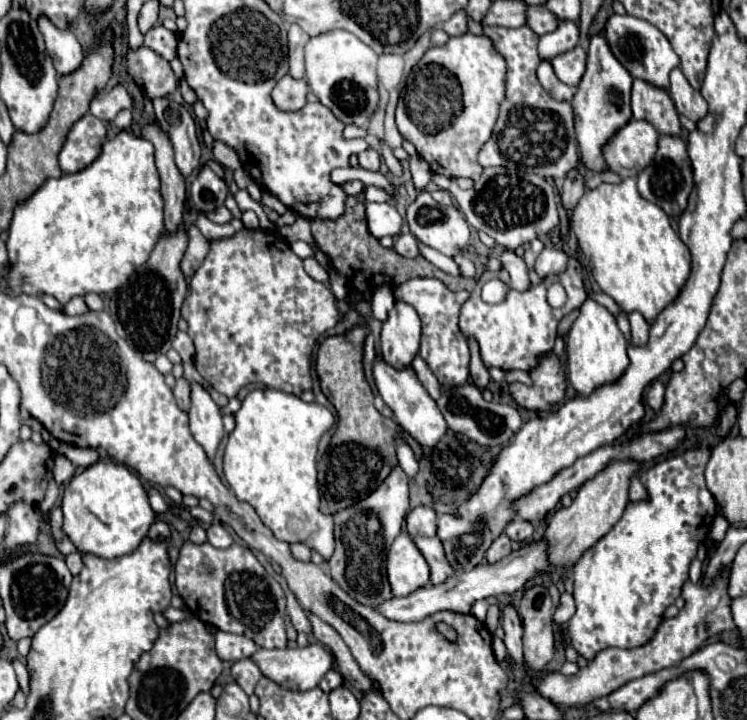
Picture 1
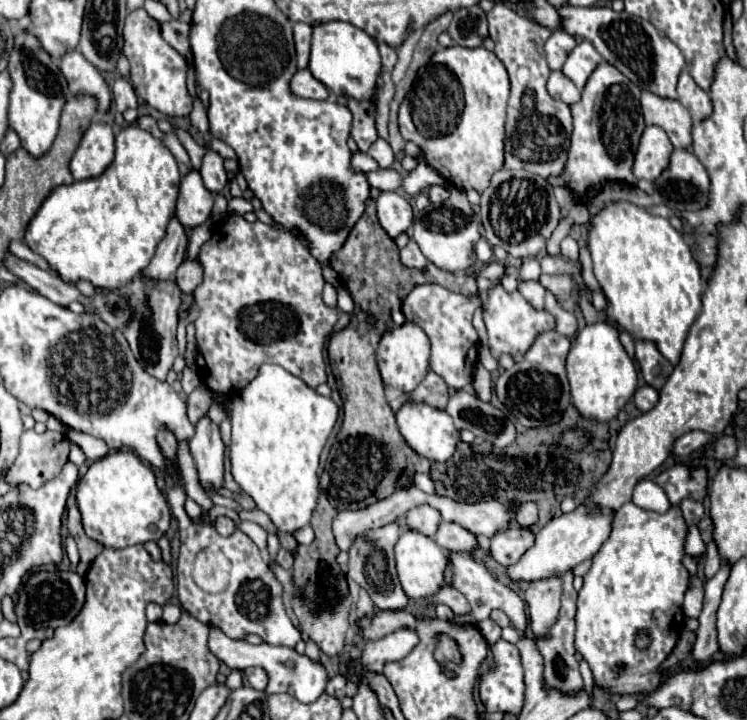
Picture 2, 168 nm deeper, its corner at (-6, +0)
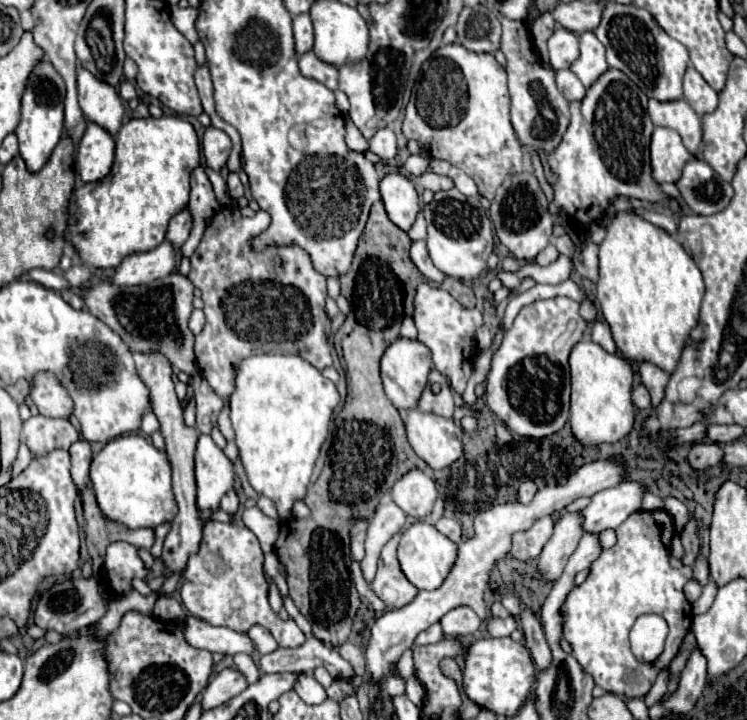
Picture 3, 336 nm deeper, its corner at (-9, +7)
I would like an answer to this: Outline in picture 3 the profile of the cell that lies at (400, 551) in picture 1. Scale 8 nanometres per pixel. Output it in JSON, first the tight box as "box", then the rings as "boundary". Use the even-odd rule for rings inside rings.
{"box":[398,522,456,590],"boundary":[[[414,522],[410,528],[402,532],[402,540],[398,546],[398,562],[406,578],[418,590],[436,590],[448,576],[450,568],[454,566],[454,560],[456,560],[456,544],[442,532],[438,532],[436,526],[428,522]]]}

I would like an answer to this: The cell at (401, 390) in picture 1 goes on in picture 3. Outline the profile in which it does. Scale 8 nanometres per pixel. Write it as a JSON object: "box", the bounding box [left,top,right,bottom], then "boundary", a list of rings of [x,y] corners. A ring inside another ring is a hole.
{"box":[408,408,462,470],"boundary":[[[418,408],[408,410],[408,442],[432,470],[442,470],[462,456],[462,434],[452,418],[422,414]]]}

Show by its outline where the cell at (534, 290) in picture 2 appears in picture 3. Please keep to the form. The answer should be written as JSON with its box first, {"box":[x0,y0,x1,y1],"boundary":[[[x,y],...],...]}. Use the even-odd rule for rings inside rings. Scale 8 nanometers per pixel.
{"box":[486,296,586,438],"boundary":[[[566,296],[536,300],[524,306],[492,356],[492,368],[486,378],[486,404],[506,426],[522,436],[544,438],[558,432],[568,422],[568,354],[572,346],[582,340],[586,330],[578,308],[580,304]]]}

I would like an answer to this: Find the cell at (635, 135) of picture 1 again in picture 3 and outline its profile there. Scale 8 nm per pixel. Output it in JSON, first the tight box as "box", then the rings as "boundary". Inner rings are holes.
{"box":[650,126,692,182],"boundary":[[[658,126],[652,132],[650,142],[650,166],[652,178],[656,182],[676,182],[682,174],[682,166],[692,158],[692,154],[684,148],[680,134]]]}

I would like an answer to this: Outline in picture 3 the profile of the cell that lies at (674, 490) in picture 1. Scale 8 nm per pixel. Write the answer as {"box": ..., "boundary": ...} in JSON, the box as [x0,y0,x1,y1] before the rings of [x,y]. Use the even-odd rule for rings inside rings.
{"box":[564,510,692,698],"boundary":[[[636,510],[616,528],[618,542],[592,562],[586,582],[572,588],[564,602],[564,640],[572,644],[574,658],[592,674],[596,686],[606,692],[626,698],[646,696],[660,670],[678,654],[690,630],[692,606],[682,588],[692,578],[692,568],[674,568],[670,564],[674,532],[674,520],[666,510]],[[642,614],[658,614],[670,626],[664,652],[654,662],[640,662],[630,652],[628,632]]]}

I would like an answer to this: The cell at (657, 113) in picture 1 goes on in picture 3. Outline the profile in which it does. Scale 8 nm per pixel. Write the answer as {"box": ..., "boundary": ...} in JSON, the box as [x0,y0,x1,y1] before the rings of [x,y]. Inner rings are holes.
{"box":[648,98,702,154],"boundary":[[[650,98],[648,114],[654,126],[666,126],[680,134],[684,146],[694,154],[702,142],[702,126],[700,116],[692,110],[686,100],[672,100],[672,102],[658,102]]]}

